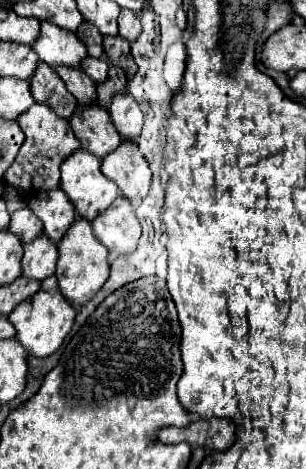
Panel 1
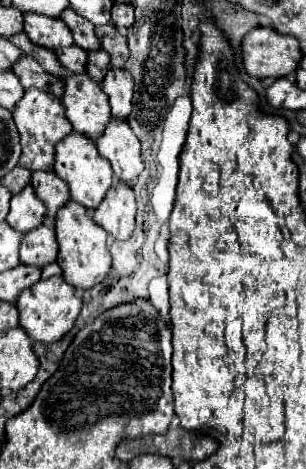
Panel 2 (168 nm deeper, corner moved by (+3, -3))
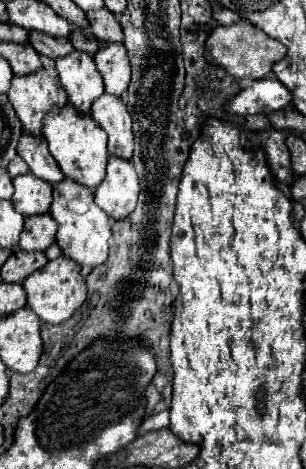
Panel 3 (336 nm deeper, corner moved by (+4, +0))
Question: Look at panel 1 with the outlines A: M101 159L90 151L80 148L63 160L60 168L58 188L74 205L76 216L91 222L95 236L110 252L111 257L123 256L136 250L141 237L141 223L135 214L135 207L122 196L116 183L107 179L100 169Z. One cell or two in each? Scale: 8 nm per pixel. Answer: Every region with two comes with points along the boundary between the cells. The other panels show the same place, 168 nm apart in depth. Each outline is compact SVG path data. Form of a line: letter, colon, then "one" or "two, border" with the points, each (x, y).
A: two, border (121, 196), (118, 195), (91, 222)

